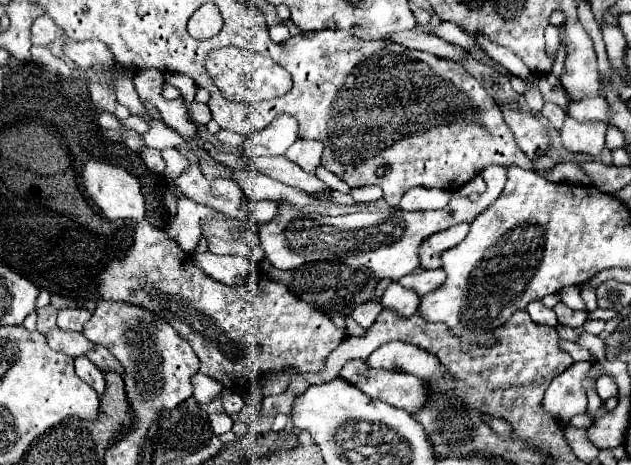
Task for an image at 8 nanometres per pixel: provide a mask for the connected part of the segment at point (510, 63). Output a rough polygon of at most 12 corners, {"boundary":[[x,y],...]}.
{"boundary":[[487,35],[475,41],[513,75],[525,79],[531,71],[513,51],[495,45]]}

